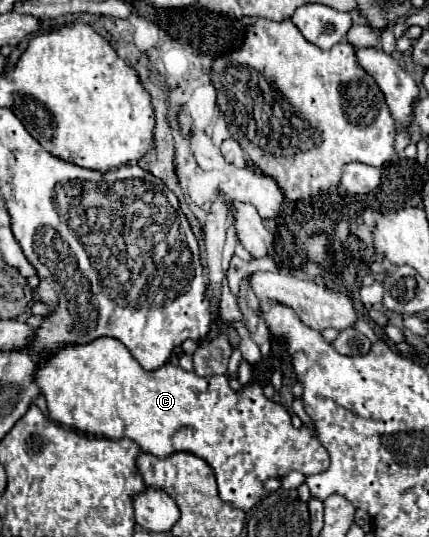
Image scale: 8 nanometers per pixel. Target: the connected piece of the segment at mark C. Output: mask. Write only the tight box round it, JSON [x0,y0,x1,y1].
[38,339,330,511]

